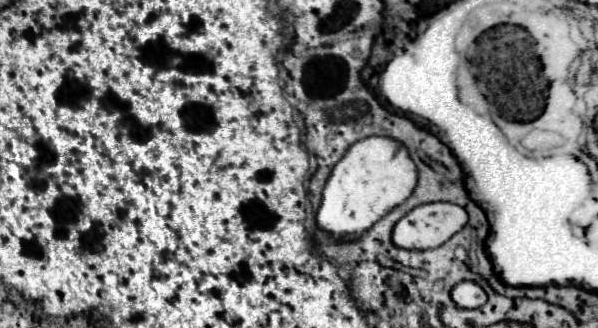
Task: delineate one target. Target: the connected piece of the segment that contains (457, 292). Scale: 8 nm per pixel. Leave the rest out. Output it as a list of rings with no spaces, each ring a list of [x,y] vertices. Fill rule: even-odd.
[[[461,281],[451,289],[451,299],[459,309],[475,309],[487,301],[487,295],[477,283]]]

